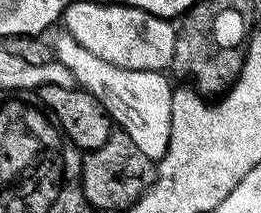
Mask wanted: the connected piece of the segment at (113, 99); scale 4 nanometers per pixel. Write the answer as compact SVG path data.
M59 33L56 39L53 39L53 59L65 65L73 76L75 76L78 86L83 90L93 93L97 101L107 110L111 116L111 122L116 128L124 131L126 138L134 145L136 152L145 156L146 159L158 161L167 154L167 146L170 139L170 101L173 90L173 83L170 83L168 77L161 71L134 71L133 69L121 69L117 65L109 65L109 61L101 61L94 53L89 53L81 41L77 41L71 35Z

